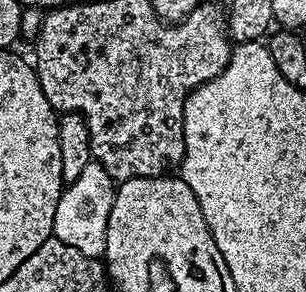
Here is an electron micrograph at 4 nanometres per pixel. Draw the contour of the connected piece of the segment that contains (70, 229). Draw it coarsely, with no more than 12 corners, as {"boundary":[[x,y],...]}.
{"boundary":[[90,160],[62,190],[53,237],[106,256],[116,182]]}

